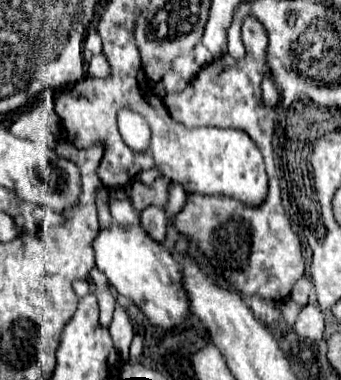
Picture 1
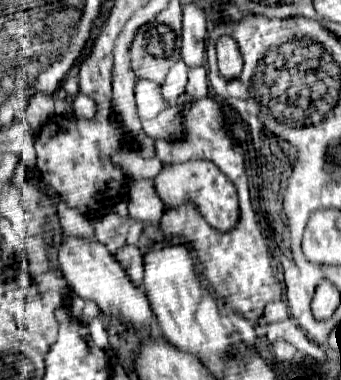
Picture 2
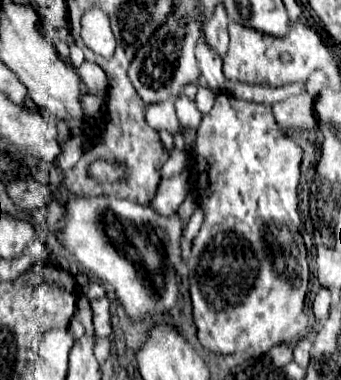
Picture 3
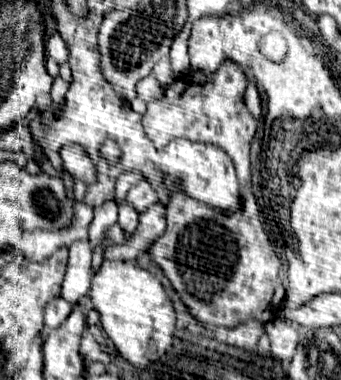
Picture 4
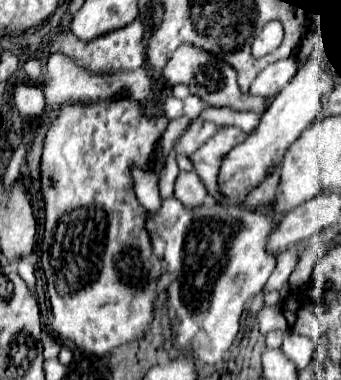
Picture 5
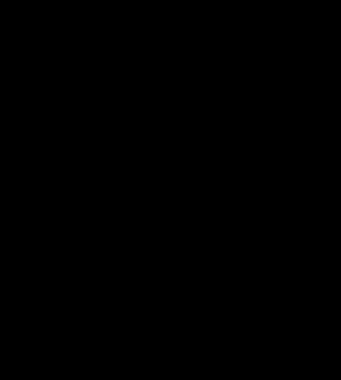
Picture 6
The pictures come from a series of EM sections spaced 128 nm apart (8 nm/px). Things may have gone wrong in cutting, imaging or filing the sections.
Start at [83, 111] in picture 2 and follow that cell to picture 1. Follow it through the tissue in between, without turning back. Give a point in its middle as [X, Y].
[100, 69]

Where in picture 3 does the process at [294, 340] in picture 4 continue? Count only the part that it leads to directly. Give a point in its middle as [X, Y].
[302, 351]

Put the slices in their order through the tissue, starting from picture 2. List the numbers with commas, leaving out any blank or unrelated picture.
2, 1, 4, 3, 5

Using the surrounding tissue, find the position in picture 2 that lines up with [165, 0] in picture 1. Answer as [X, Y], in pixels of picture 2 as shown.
[138, 29]

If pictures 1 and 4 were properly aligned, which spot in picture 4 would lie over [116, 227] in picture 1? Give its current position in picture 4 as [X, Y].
[90, 245]

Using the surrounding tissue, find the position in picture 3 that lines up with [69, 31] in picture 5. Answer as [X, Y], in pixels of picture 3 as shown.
[298, 35]

